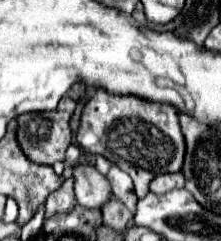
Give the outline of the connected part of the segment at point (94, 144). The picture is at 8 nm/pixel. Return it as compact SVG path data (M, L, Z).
M95 90L81 114L77 142L85 152L101 154L133 178L135 192L143 198L153 176L179 172L185 158L185 138L179 128L179 116L173 106L153 104L135 96L111 96Z

